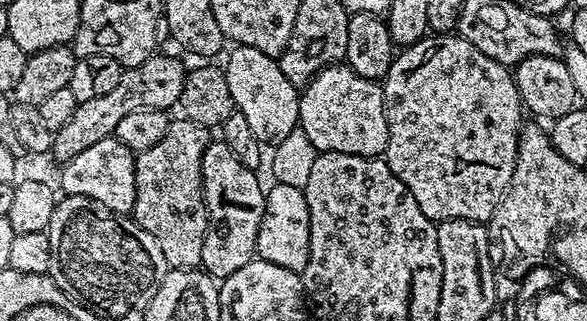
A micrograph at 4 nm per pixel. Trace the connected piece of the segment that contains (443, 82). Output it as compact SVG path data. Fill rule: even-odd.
M429 33L423 39L403 48L393 58L388 75L382 81L382 86L384 88L384 112L388 126L388 144L384 150L383 158L387 159L394 177L401 179L406 185L406 189L410 189L414 201L418 201L418 209L422 209L422 213L426 213L426 217L433 221L465 219L471 223L487 224L498 209L498 205L510 185L510 177L514 177L518 141L520 140L522 124L525 122L525 120L523 121L525 112L522 110L520 94L516 88L513 72L507 66L486 57L485 53L480 53L470 41L466 41L460 34Z

